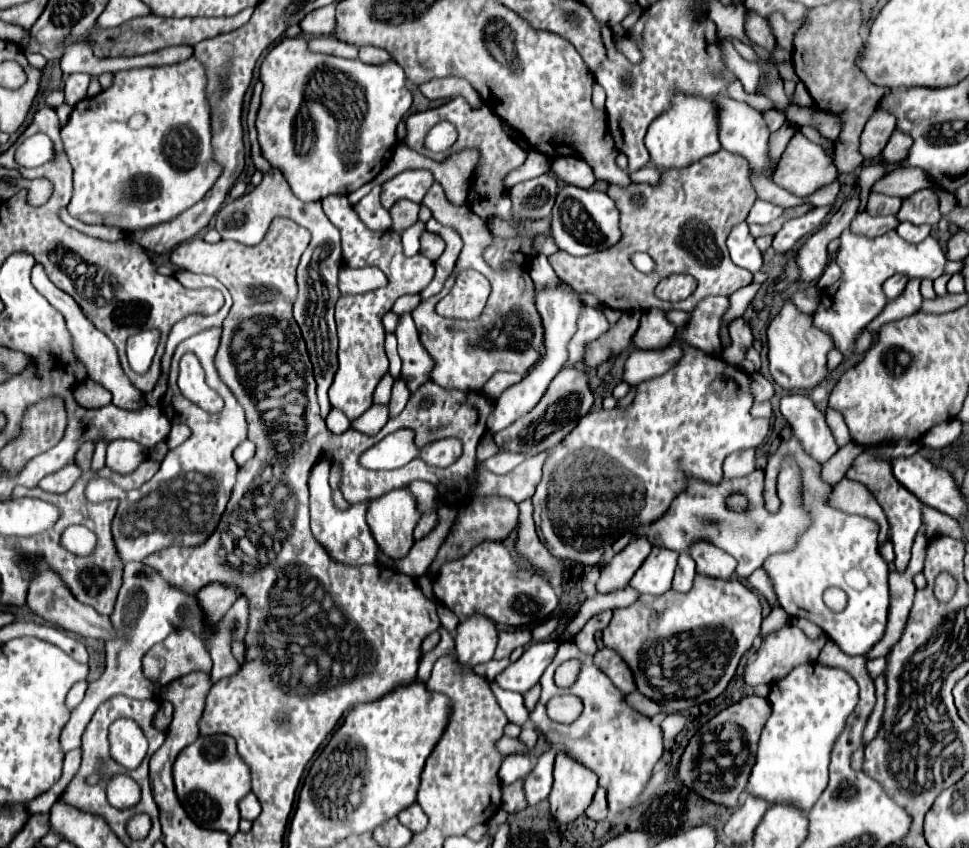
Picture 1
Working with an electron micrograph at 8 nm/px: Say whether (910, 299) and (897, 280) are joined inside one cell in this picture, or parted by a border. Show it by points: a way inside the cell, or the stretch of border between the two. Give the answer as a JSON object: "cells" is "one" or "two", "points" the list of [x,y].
{"cells":"two","points":[[886,302],[896,300],[904,292],[904,289],[906,288],[909,279]]}

